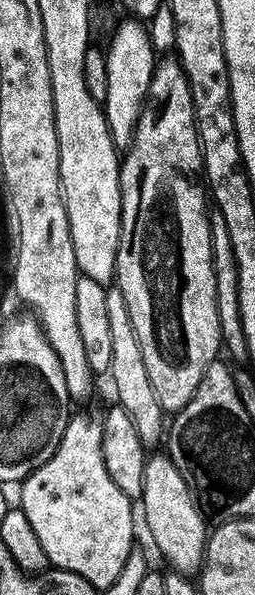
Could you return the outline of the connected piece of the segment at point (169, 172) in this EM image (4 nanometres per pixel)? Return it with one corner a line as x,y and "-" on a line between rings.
161,57
151,77
151,85
147,89
147,97
143,109
139,113
137,127
133,131
133,142
129,144
120,160
121,165
121,229
125,236
123,245
117,248
116,286
120,287
127,301
127,313
131,313
131,325
135,325
135,337
139,337
139,349
143,349
143,362
147,365
147,377
151,377
151,389
155,389
155,397
159,397
159,405
166,413
182,411
195,397
195,389
199,389
199,381
203,381
203,373
218,358
217,350
222,350
219,323
219,310
216,309
215,269
212,265
212,239
209,228
209,212
207,206
207,187
203,182
201,165
201,142
195,121
195,105
191,101
191,85
187,81
187,73
183,73
181,63
175,57

